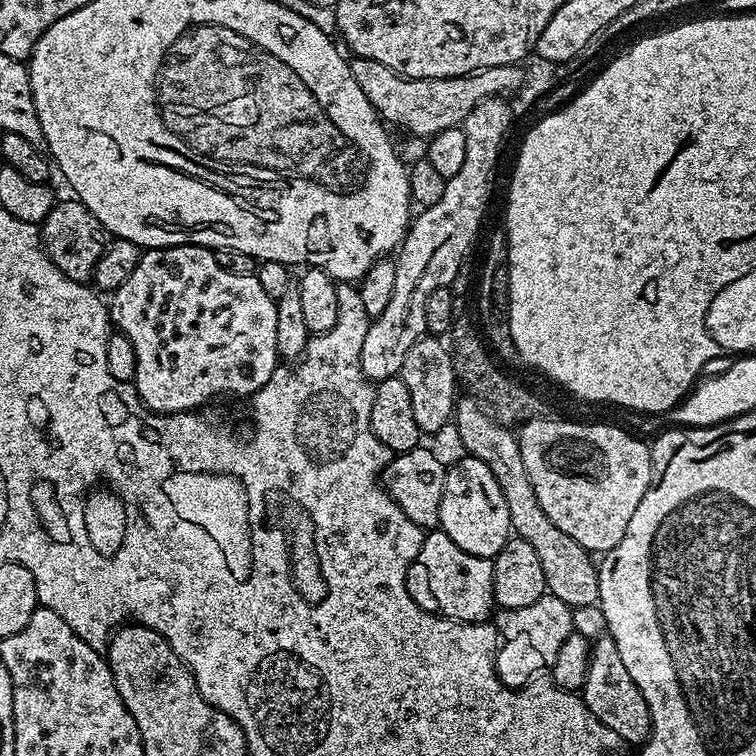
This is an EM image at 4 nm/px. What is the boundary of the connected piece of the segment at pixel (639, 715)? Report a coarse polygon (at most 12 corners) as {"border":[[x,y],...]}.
{"border":[[612,636],[593,643],[582,699],[625,745],[652,732]]}

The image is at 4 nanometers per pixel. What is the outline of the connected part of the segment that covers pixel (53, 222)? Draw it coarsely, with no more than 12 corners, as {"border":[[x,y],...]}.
{"border":[[57,199],[44,253],[88,284],[110,236],[81,200]]}

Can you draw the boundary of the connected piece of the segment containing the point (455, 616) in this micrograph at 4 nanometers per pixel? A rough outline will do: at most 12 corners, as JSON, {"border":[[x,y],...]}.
{"border":[[429,531],[408,567],[426,612],[464,626],[494,612],[492,560]]}

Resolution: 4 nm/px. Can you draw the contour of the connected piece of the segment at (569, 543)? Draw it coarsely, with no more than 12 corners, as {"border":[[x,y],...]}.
{"border":[[475,395],[454,423],[490,466],[512,532],[569,609],[600,598],[597,561],[538,506],[517,433]]}

